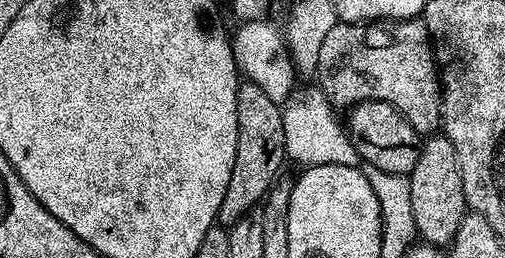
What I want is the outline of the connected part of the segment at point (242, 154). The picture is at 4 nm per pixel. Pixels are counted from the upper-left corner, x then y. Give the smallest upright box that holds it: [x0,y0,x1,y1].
[221,83,286,217]

